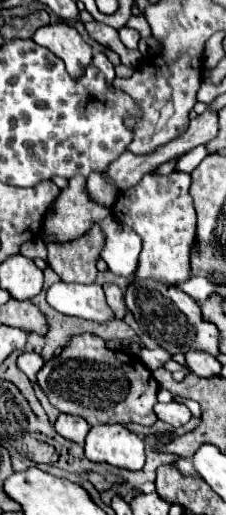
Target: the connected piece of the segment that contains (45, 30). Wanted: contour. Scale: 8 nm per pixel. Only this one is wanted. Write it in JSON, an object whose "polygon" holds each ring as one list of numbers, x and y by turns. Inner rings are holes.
{"polygon":[[51,23,47,27,41,27,35,33,33,41,55,53,65,63,69,75,75,79,83,75,83,69,87,69,93,57,91,45,83,41,77,29,65,23]]}

